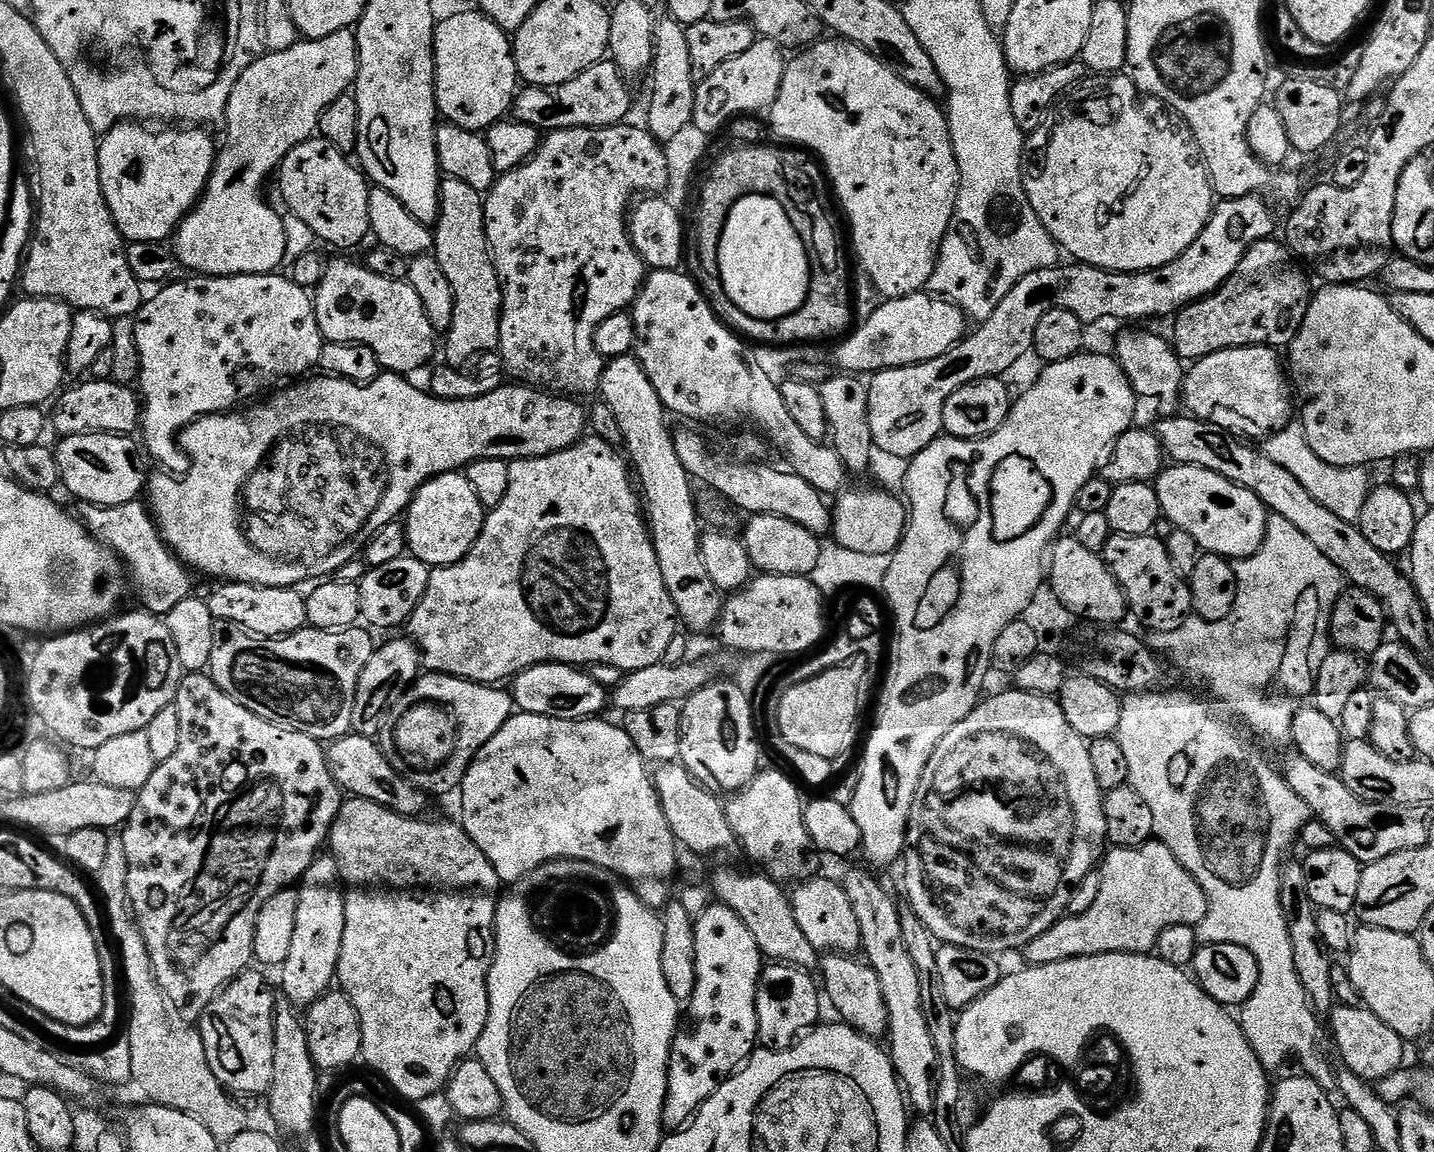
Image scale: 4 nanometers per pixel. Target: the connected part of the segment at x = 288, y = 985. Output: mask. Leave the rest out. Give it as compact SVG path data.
M330 854L317 856L298 885L298 919L294 922L294 939L290 954L279 969L283 995L297 1009L307 1010L333 987L338 958L342 954L342 934L346 930L345 889L340 868Z

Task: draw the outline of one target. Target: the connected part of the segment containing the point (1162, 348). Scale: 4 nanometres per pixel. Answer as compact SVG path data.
M1124 332L1116 340L1114 359L1120 363L1120 369L1126 374L1130 386L1136 391L1137 397L1141 401L1153 400L1160 407L1159 415L1161 417L1177 415L1182 404L1181 392L1186 368L1182 360L1177 356L1173 345L1167 339L1164 341L1162 337L1155 336L1152 332Z

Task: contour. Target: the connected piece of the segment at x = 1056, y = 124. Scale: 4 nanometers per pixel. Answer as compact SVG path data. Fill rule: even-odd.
M1092 74L1081 80L1075 88L1065 92L1052 105L1052 111L1044 119L1042 126L1038 126L1038 130L1025 139L1020 173L1025 184L1026 198L1030 198L1030 206L1034 206L1034 214L1038 214L1042 226L1046 226L1048 233L1056 239L1057 245L1067 255L1069 252L1073 261L1093 264L1095 268L1104 268L1107 272L1145 272L1174 262L1194 243L1198 234L1202 234L1214 211L1214 193L1208 177L1208 167L1200 158L1200 147L1190 126L1162 101L1155 98L1142 99L1131 75L1128 74Z

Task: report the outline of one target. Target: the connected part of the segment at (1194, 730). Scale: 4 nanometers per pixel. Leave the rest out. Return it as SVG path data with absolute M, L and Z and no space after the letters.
M1164 691L1138 692L1123 697L1120 706L1120 730L1118 739L1122 750L1126 754L1126 758L1130 762L1130 778L1128 779L1128 784L1134 790L1138 790L1138 794L1142 794L1146 806L1150 806L1150 811L1154 813L1155 839L1159 843L1165 844L1170 850L1170 854L1174 854L1174 858L1178 858L1178 862L1182 862L1182 866L1196 879L1198 886L1202 886L1202 890L1206 894L1206 898L1208 899L1208 913L1206 914L1206 918L1196 928L1197 941L1200 944L1233 944L1234 946L1242 946L1246 950L1250 950L1250 954L1254 954L1254 958L1258 962L1258 970L1260 971L1258 974L1258 986L1254 990L1254 994L1250 994L1250 998L1238 1012L1240 1029L1246 1034L1246 1038L1250 1042L1254 1054L1258 1054L1258 1062L1262 1062L1265 1072L1269 1074L1275 1074L1279 1068L1286 1067L1288 1056L1292 1055L1300 1056L1300 1060L1304 1064L1313 1064L1316 1068L1324 1068L1327 1066L1328 1060L1320 1053L1321 1021L1318 1019L1316 1013L1312 1011L1308 1003L1306 990L1298 978L1298 970L1294 966L1294 950L1290 946L1288 919L1282 914L1282 902L1280 901L1280 869L1282 867L1282 859L1280 860L1280 844L1276 841L1276 836L1299 837L1300 831L1304 829L1310 819L1306 802L1302 802L1302 798L1298 798L1298 794L1294 794L1294 790L1290 790L1284 773L1279 767L1272 768L1270 761L1263 760L1254 749L1247 748L1226 725L1219 724L1208 713L1206 705L1199 704L1188 692Z

